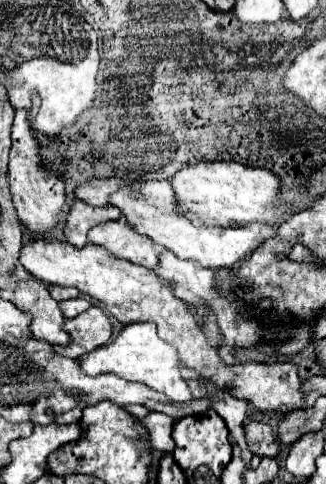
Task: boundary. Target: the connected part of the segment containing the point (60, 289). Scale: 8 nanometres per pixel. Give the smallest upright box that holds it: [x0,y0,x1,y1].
[48,286,80,302]

